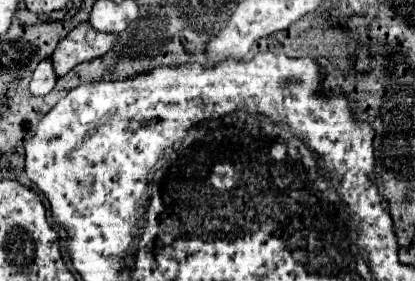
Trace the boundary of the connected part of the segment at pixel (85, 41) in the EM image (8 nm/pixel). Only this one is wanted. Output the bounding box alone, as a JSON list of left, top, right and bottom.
[52,22,116,76]

